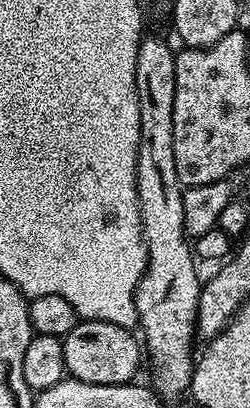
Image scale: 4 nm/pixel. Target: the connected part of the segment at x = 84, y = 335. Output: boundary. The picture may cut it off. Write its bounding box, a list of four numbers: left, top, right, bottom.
[62,319,142,385]

